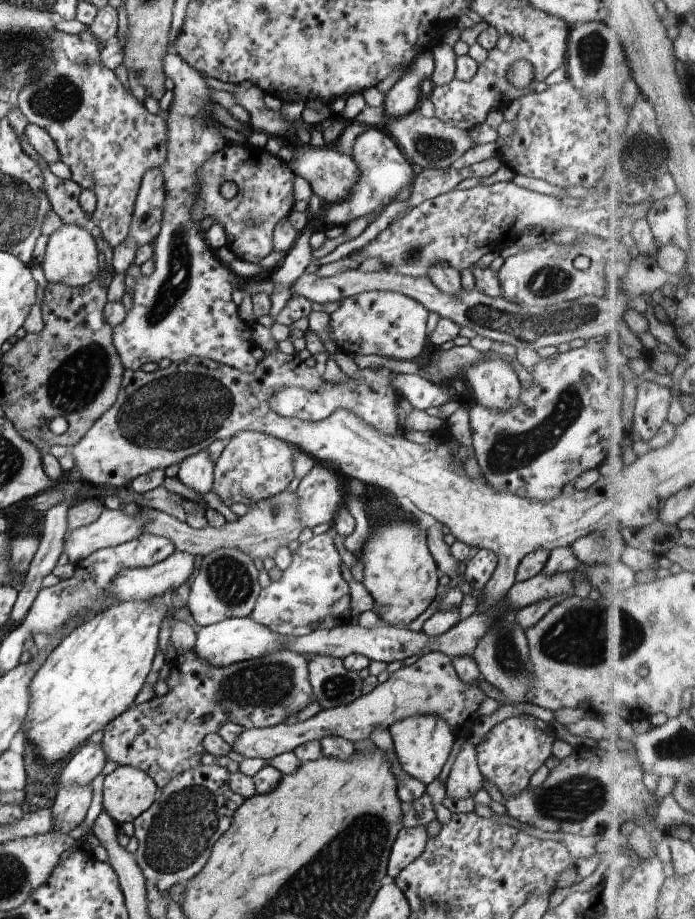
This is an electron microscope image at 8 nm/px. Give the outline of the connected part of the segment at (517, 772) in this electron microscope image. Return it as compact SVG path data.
M521 714L499 722L476 747L477 763L483 777L504 797L516 797L529 788L530 778L552 756L555 731L549 723L531 714Z

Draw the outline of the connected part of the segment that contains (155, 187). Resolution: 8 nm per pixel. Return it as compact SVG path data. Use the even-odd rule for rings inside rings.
M156 167L148 171L141 182L126 243L139 247L153 242L161 227L164 197L162 173Z

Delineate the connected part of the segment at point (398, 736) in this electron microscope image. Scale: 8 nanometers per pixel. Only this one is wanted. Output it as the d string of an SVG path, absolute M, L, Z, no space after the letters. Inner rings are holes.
M432 713L414 715L393 722L388 729L393 738L397 759L401 762L402 768L426 786L434 782L440 776L452 745L456 741L446 719L437 717Z

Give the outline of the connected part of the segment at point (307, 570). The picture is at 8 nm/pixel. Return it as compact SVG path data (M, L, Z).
M331 524L326 532L302 543L298 551L293 553L292 564L283 572L282 578L261 589L250 617L274 632L292 637L350 623L353 617L351 594L349 584L340 573L343 563L334 543L336 534L337 530Z

